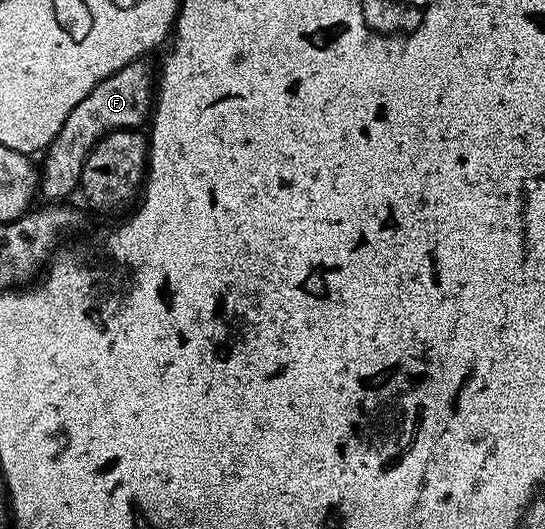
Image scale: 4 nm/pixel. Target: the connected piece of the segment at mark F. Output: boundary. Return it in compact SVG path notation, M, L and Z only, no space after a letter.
M137 60L129 64L126 68L122 68L118 72L114 72L113 75L109 76L109 78L106 78L102 80L101 83L98 83L96 87L93 88L91 92L89 92L89 95L86 96L84 100L82 100L81 103L78 103L77 106L74 108L72 112L70 112L69 116L66 117L65 123L62 124L61 130L58 132L55 139L52 140L51 143L49 143L47 149L43 151L42 157L44 157L44 166L42 162L42 169L39 171L38 174L38 190L39 193L42 195L45 194L45 199L48 200L64 200L67 198L64 198L67 196L68 193L71 192L71 190L75 191L77 187L80 185L80 173L82 172L82 168L84 167L84 161L86 160L86 156L89 154L89 152L92 151L92 148L94 144L96 143L99 138L104 137L104 135L108 134L111 130L134 130L140 127L143 127L144 125L149 121L150 118L150 111L153 109L154 106L154 78L152 75L152 78L150 75L148 75L148 66L146 64L147 61L144 60Z

